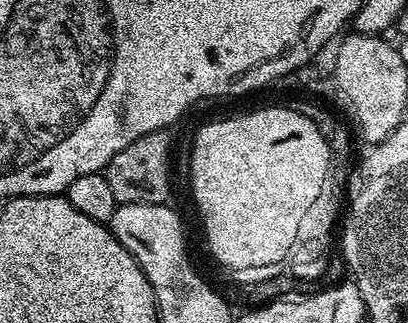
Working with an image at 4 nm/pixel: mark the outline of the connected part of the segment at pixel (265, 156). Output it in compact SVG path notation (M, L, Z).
M266 106L263 110L254 110L251 114L242 114L239 118L222 118L219 122L210 122L198 130L194 138L194 147L190 150L190 190L194 193L194 202L198 205L198 214L202 217L202 226L206 229L206 242L214 253L214 258L231 271L242 268L259 267L268 264L281 264L296 241L296 228L305 211L311 207L320 193L320 184L327 175L327 165L332 146L328 138L320 134L316 124L308 116L302 115L298 108L289 110L286 106Z

